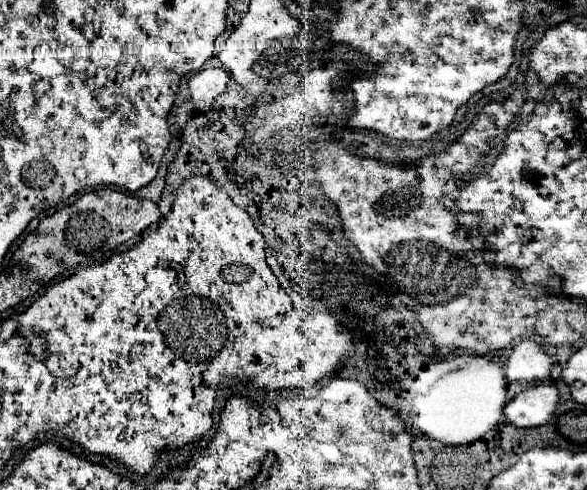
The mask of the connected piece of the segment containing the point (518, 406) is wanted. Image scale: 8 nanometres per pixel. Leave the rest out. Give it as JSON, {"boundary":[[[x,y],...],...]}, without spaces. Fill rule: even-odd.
{"boundary":[[[538,385],[520,391],[506,403],[504,415],[514,427],[538,427],[544,425],[558,403],[558,391],[552,385]]]}

